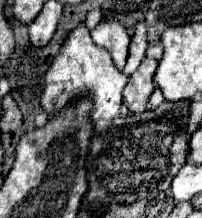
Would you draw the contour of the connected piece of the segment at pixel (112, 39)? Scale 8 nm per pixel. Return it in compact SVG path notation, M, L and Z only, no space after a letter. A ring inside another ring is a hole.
M100 22L94 32L92 40L96 46L102 46L110 52L112 62L118 70L124 68L126 56L128 56L128 46L130 46L130 36L126 34L126 28L118 22Z

